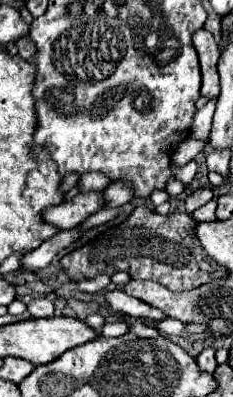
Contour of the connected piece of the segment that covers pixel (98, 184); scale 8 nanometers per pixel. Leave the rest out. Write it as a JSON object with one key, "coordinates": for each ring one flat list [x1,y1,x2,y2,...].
{"coordinates":[[100,172,86,173,86,184,78,182,79,192,85,193,87,191,101,191,108,187,110,179]]}

